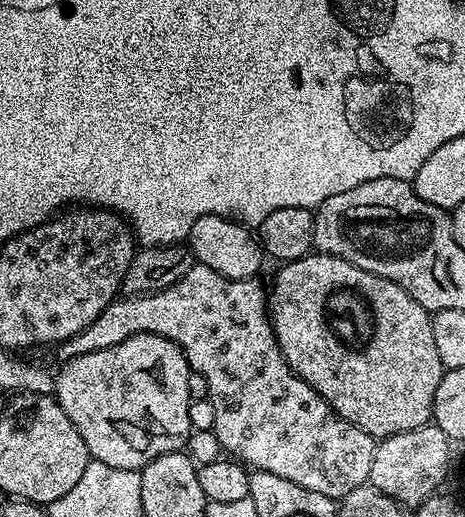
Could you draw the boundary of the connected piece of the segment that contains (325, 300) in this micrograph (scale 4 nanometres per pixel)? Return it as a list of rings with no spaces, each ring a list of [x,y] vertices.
[[[310,252],[299,259],[286,261],[281,271],[273,278],[273,290],[268,291],[267,305],[269,321],[273,323],[273,334],[277,338],[279,348],[287,360],[287,364],[302,380],[319,396],[323,396],[325,403],[336,413],[341,415],[344,422],[350,422],[355,428],[367,432],[374,440],[387,436],[395,436],[399,432],[411,432],[411,428],[430,425],[433,416],[433,401],[435,388],[439,388],[439,380],[445,375],[446,368],[440,362],[438,349],[435,346],[434,333],[430,311],[424,310],[399,284],[387,280],[383,276],[375,276],[363,268],[353,266],[339,256],[331,256],[320,252]]]

